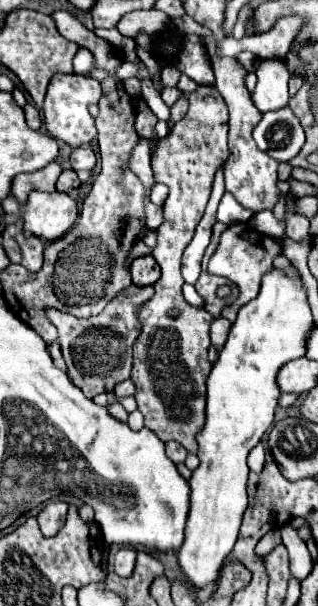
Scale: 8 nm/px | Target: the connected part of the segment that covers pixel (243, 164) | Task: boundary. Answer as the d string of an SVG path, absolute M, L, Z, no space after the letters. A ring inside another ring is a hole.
M225 91L225 103L229 107L229 159L225 163L225 191L231 193L243 207L250 207L255 213L273 209L279 199L277 189L277 167L279 163L265 155L253 143L253 127L261 121L261 111L253 107L251 91Z

